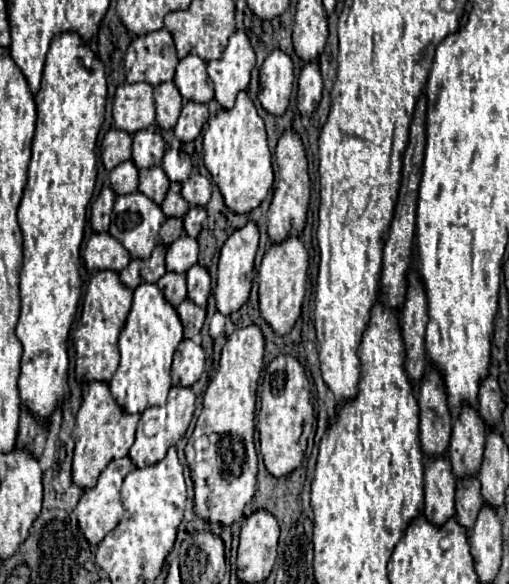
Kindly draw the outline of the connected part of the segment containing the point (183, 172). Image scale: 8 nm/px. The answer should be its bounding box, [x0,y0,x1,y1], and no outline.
[162,149,192,183]

